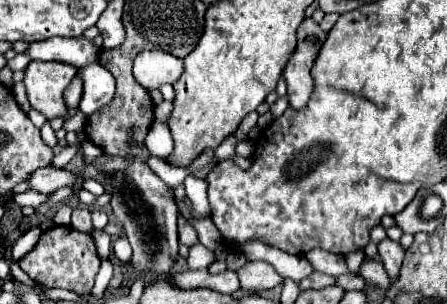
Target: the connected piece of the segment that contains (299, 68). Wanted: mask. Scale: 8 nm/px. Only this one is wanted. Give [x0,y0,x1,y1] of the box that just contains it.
[284,18,326,110]

